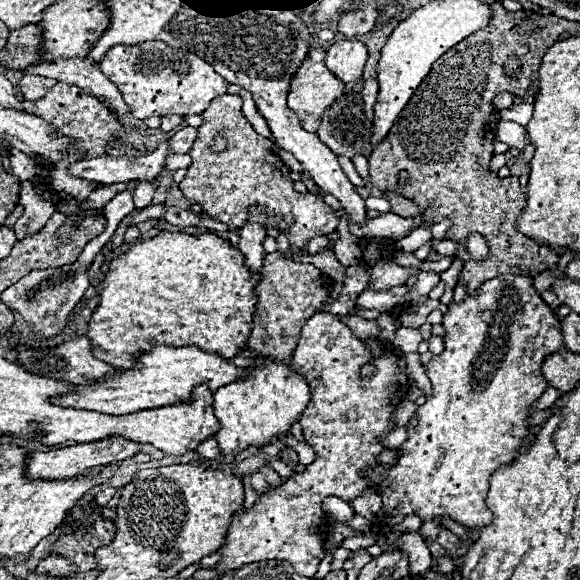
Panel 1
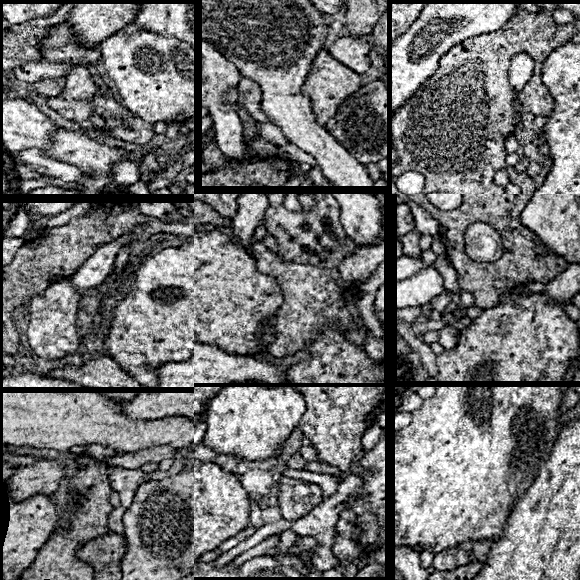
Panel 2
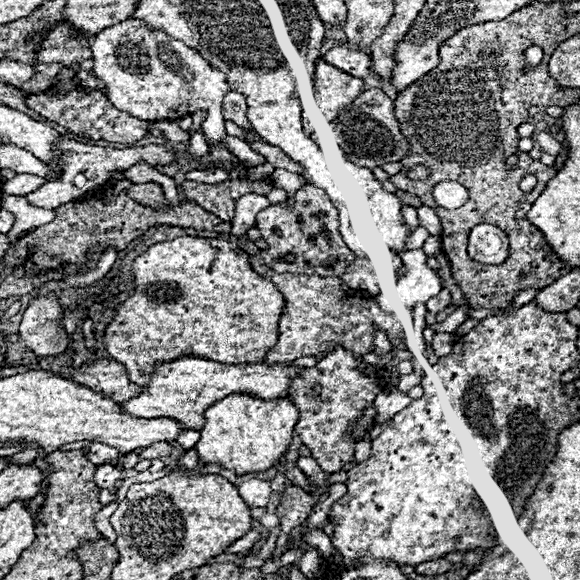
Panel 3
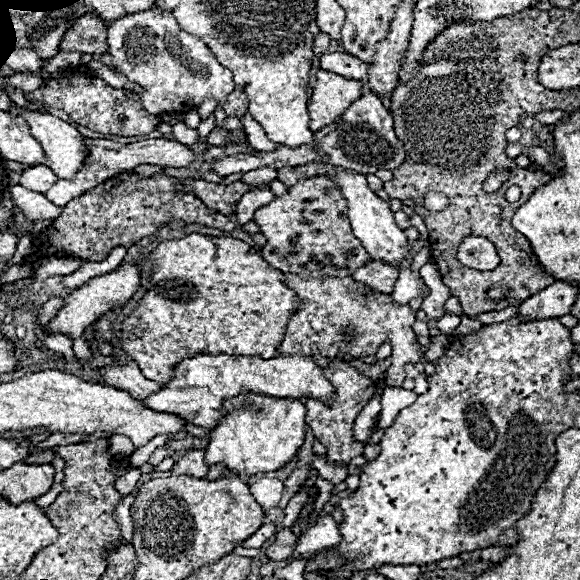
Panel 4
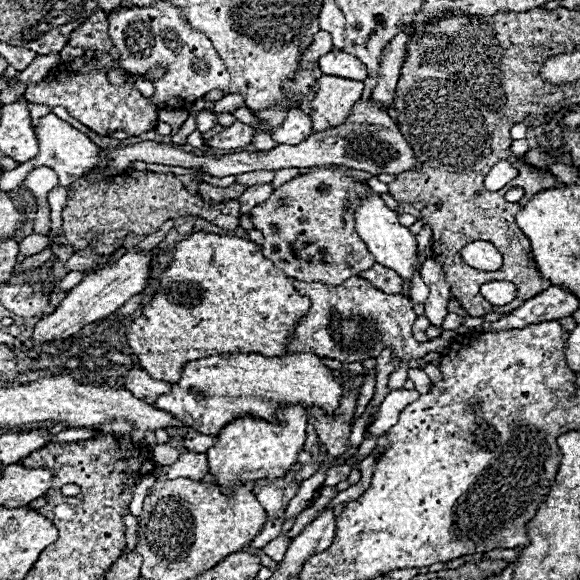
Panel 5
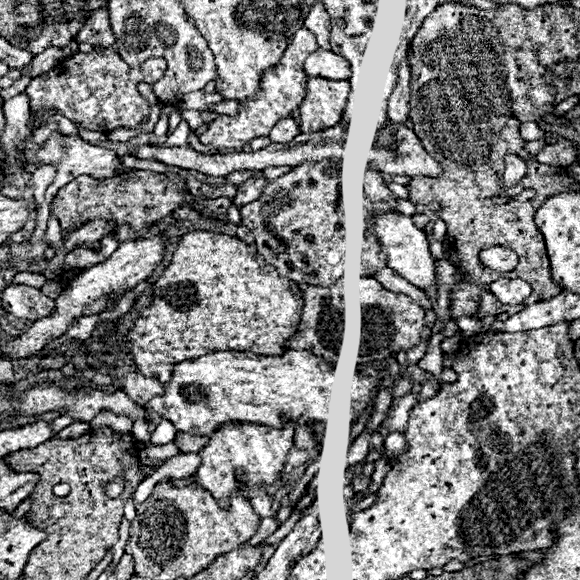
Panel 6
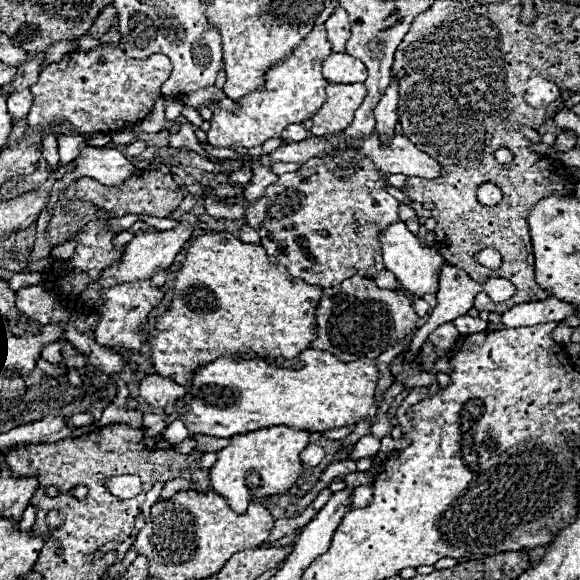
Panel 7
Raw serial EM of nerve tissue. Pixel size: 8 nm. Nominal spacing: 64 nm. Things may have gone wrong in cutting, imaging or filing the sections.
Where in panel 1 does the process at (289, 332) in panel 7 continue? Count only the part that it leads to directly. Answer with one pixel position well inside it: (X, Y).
(180, 290)

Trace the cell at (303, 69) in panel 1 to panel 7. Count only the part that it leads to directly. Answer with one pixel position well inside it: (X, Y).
(342, 100)

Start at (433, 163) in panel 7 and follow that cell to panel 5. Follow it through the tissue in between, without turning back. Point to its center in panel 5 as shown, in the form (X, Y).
(370, 141)

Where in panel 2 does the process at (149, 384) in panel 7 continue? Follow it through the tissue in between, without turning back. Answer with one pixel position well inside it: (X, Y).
(104, 375)

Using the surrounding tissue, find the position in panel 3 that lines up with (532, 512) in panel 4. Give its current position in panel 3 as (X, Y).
(540, 508)

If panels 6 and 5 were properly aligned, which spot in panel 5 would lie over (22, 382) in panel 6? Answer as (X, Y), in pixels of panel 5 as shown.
(27, 382)

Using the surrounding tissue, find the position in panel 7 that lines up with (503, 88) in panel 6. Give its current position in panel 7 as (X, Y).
(501, 88)

